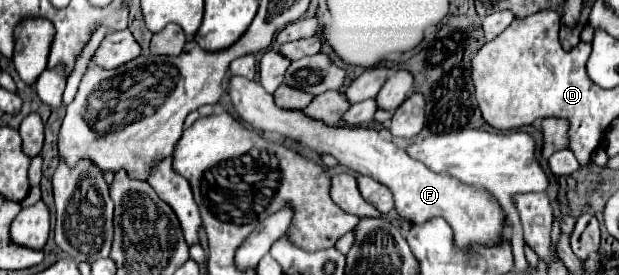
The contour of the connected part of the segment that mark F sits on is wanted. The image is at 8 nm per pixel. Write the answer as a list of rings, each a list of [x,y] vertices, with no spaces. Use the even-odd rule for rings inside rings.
[[[230,77],[228,79],[228,99],[236,113],[256,131],[274,133],[284,139],[292,139],[302,143],[304,147],[322,153],[334,155],[342,165],[354,169],[360,175],[368,175],[378,183],[386,185],[394,195],[394,209],[400,219],[420,225],[434,217],[446,219],[454,231],[454,245],[458,249],[468,249],[472,245],[492,245],[496,247],[502,243],[506,233],[506,213],[500,207],[498,199],[490,195],[490,191],[474,185],[460,183],[452,175],[436,173],[428,169],[424,163],[408,157],[408,153],[392,141],[386,141],[378,135],[376,129],[370,127],[326,127],[316,119],[308,119],[302,111],[288,111],[280,109],[274,103],[270,93],[264,93],[260,83],[244,79],[244,77]]]

